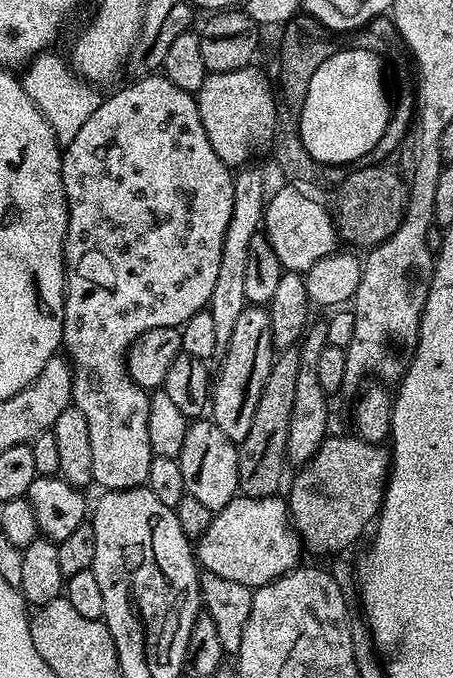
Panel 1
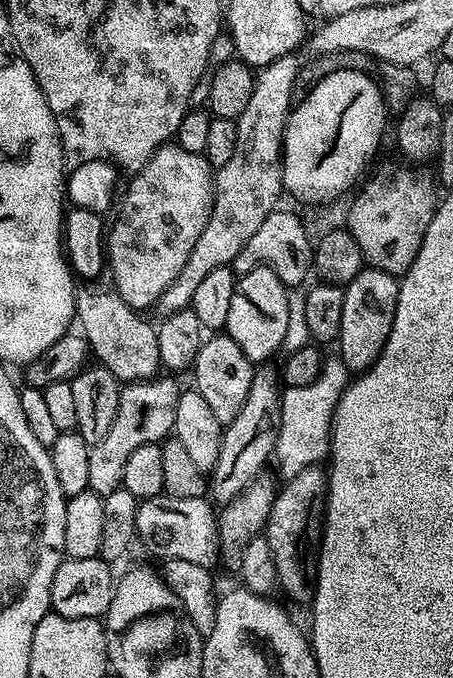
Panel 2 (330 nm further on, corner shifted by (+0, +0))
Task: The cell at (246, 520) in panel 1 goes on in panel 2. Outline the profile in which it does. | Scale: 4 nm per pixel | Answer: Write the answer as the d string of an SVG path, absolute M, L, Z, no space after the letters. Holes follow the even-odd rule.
M158 495L142 500L136 506L136 534L161 561L181 560L195 562L197 566L211 569L220 556L220 539L216 533L217 513L207 504L204 496L198 498L174 498Z

